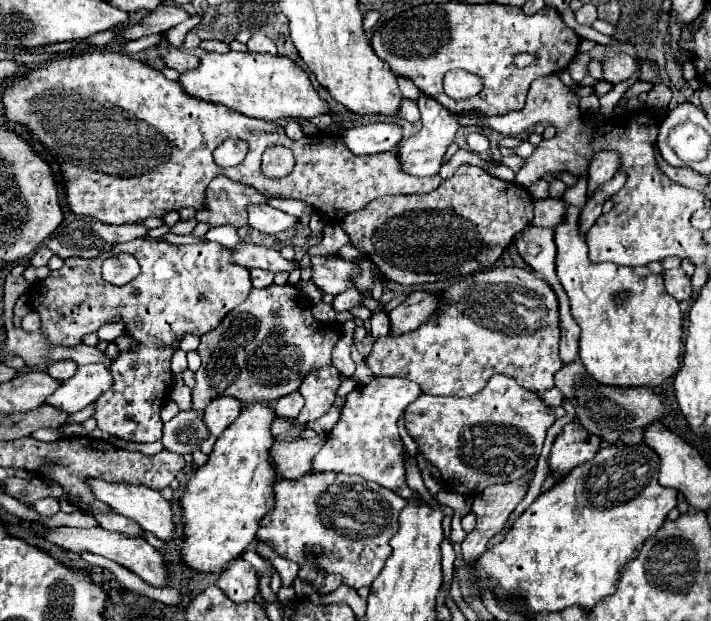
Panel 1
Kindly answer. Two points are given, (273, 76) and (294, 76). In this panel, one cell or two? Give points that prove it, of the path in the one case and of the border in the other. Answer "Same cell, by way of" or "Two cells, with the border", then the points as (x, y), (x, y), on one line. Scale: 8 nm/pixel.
Same cell, by way of (284, 77)

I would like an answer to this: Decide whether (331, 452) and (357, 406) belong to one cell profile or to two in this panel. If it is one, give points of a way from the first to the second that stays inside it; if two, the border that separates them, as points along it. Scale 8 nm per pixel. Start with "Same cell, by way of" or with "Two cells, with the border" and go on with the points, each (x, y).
Same cell, by way of (330, 454), (341, 461), (359, 420)

